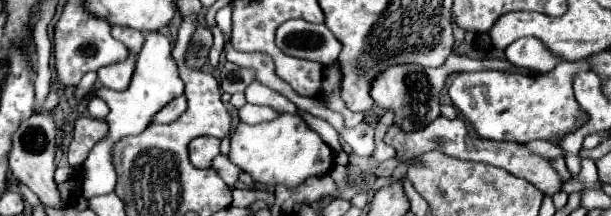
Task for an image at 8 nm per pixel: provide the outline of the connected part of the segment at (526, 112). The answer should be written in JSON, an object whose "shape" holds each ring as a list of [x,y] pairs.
{"shape":[[[590,57],[576,63],[560,63],[550,73],[536,77],[512,75],[504,71],[458,73],[450,85],[452,105],[474,125],[476,133],[484,139],[528,143],[563,138],[584,126],[589,119],[574,99],[572,91],[574,75],[592,69],[588,59]]]}

